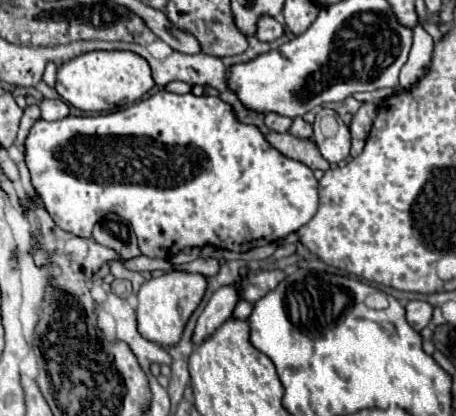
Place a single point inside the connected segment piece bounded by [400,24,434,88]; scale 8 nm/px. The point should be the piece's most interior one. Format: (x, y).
(418, 63)

